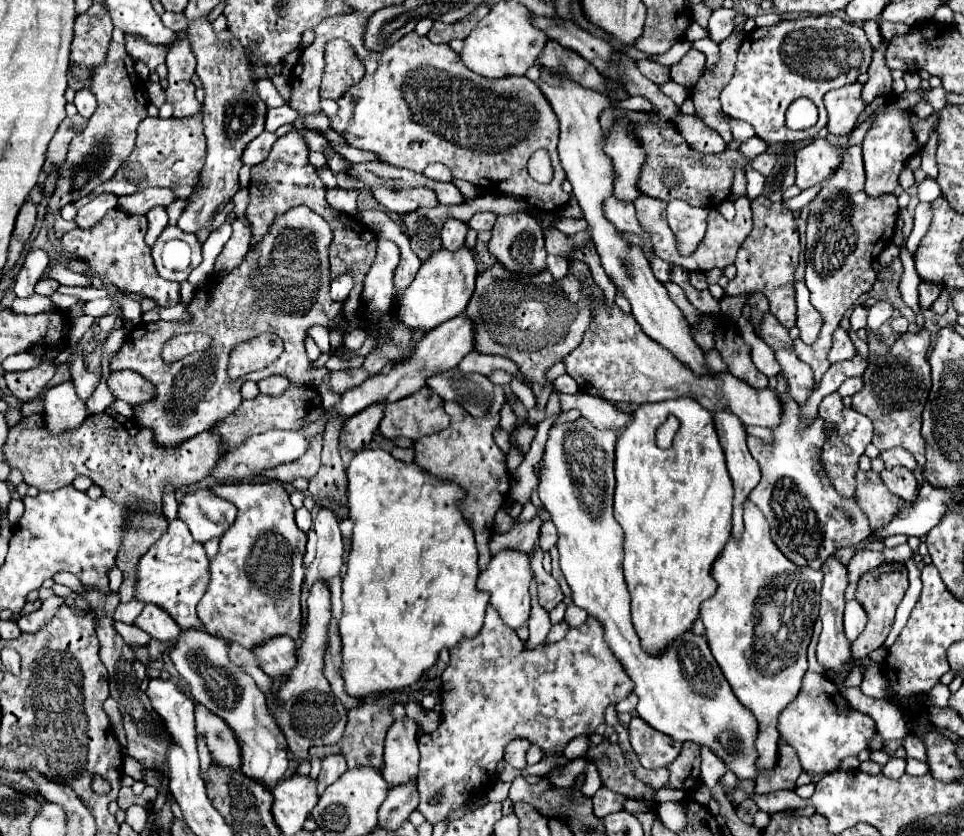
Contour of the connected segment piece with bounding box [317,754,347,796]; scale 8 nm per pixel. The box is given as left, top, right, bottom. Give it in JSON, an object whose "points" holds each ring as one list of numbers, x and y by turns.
{"points":[[333,754,333,756,323,758,323,768,321,768,321,774,317,778,317,794,321,796,323,790,329,784,333,784,345,770,347,770,347,764,345,764,345,758,341,754]]}

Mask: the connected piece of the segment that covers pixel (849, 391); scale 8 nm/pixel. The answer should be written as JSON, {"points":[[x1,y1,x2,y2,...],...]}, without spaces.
{"points":[[847,378,839,388,837,392,845,398,845,396,853,396,857,390,861,390,861,378]]}

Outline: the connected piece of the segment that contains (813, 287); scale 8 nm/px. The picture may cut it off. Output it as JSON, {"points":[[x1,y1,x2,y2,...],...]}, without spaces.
{"points":[[853,146,845,152,841,166,837,168,837,172,833,172,827,186,809,204,809,208,811,212,807,218,805,284,811,292,811,304,821,312,825,324,815,344,807,346,799,338,793,344,795,354,813,368,815,380,819,384,821,376,831,366,827,360,827,352,831,348,833,330,839,326,845,310,851,308,861,294,871,292,877,280,877,272,871,268,871,264,883,252,883,248,891,244,895,222,899,216,899,206,893,194,885,194,879,198,871,198,865,194,861,146]]}

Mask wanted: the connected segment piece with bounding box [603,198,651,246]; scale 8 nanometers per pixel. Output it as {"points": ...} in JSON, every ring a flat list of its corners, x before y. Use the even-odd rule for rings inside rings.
{"points":[[607,198,603,202,603,210,605,210,605,216,609,222,613,222,615,228,621,228,623,232,633,232,637,236,641,236,649,246,651,246,651,240,647,234,641,232,641,226,637,222,636,210,633,203,621,202,615,200,615,198]]}

